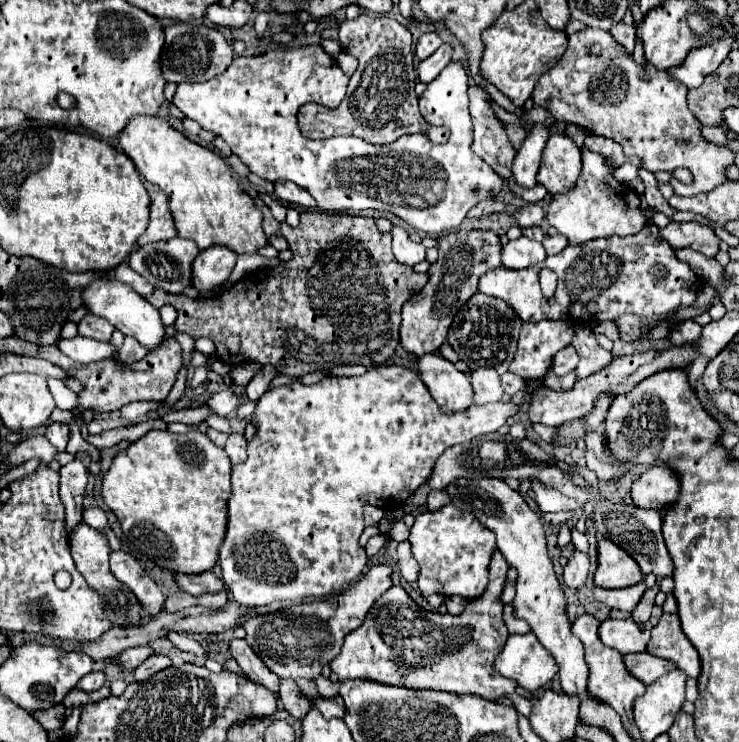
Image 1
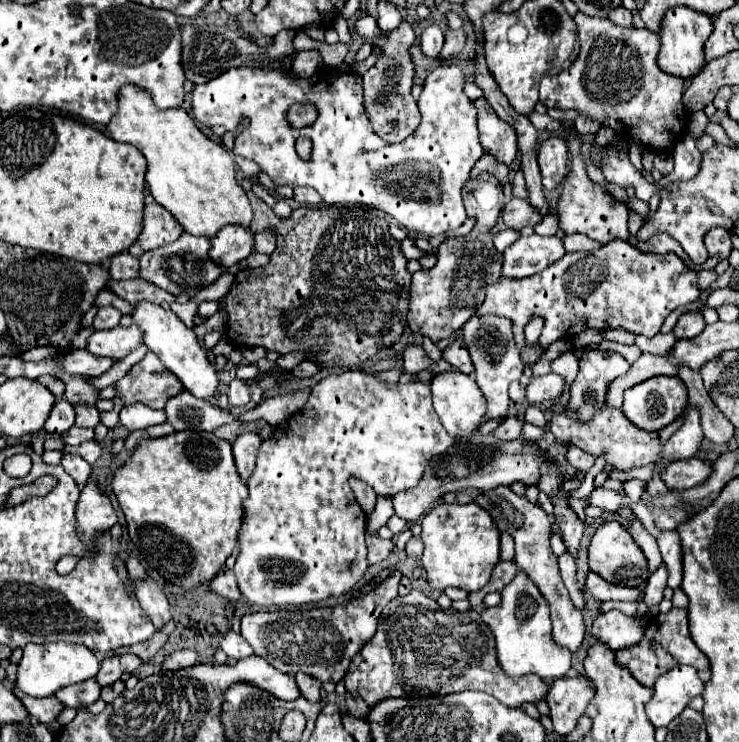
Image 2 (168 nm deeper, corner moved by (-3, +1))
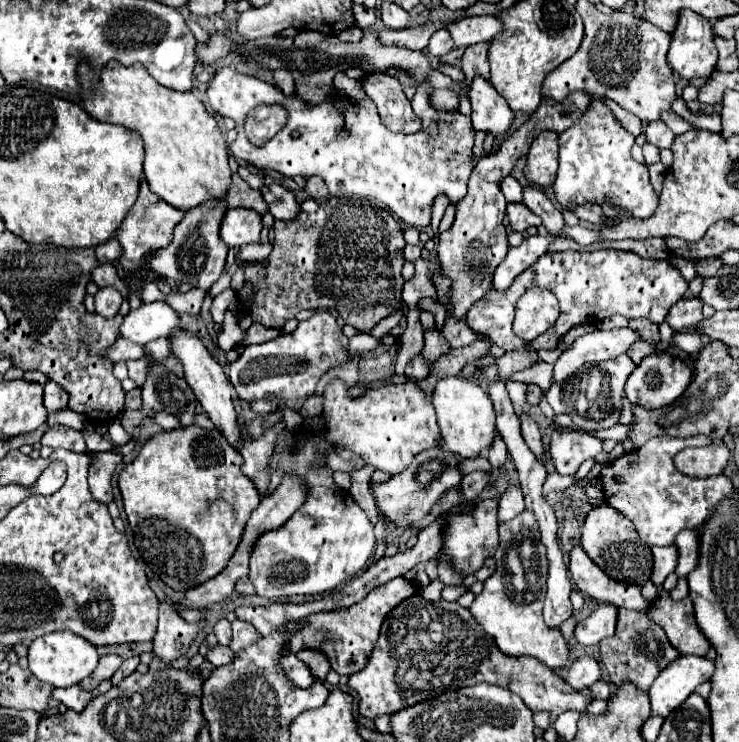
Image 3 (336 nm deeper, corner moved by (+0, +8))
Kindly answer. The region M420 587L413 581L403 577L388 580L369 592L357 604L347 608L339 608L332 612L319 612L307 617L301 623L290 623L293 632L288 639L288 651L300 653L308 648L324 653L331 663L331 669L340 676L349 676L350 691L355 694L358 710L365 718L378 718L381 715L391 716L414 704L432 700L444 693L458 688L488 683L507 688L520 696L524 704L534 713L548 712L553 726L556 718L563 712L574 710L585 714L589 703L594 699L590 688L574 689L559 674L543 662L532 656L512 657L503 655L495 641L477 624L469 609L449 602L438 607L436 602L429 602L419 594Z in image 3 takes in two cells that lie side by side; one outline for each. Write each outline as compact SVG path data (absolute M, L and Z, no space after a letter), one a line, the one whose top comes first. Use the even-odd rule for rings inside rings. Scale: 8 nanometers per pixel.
M398 577L388 580L386 584L380 584L353 606L339 608L332 612L319 612L308 616L301 623L290 623L288 627L293 633L288 639L288 651L300 653L304 648L320 651L329 659L331 669L337 671L337 674L352 676L361 671L369 661L387 615L400 602L415 596L419 591L420 587L415 581L410 582L403 577Z
M419 593L400 602L387 615L369 661L348 680L359 713L370 720L381 715L391 716L414 704L479 683L507 688L520 696L534 713L548 712L552 726L563 712L574 710L585 714L594 699L590 688L574 689L553 669L532 656L503 655L469 609L457 601L449 602L447 608L441 604L440 608Z

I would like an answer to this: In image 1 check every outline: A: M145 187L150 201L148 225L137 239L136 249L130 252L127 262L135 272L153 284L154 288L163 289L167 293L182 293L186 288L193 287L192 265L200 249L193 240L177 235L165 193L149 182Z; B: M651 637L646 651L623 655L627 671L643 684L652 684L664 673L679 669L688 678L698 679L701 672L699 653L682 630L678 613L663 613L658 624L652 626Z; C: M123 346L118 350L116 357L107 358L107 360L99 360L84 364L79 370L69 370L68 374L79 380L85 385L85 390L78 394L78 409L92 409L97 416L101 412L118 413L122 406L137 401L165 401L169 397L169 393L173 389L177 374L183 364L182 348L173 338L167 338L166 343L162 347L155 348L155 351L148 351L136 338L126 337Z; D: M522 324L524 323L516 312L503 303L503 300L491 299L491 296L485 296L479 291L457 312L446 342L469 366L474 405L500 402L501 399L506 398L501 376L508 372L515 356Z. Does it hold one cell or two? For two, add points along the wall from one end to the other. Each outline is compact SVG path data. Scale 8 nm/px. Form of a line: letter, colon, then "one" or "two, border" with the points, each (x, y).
A: two, border (177, 236), (156, 241), (136, 247)
B: two, border (645, 651), (656, 657), (671, 660), (676, 668)
C: two, border (149, 353), (130, 365), (120, 363), (116, 357)
D: one

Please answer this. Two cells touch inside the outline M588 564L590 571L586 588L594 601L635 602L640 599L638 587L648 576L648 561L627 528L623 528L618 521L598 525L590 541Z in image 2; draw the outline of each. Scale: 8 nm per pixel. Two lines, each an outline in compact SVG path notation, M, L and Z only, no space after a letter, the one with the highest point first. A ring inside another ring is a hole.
M618 521L600 523L590 541L589 569L614 585L640 587L648 576L648 561L642 549L635 543L627 528Z
M589 571L586 578L586 588L590 597L598 603L606 601L632 602L640 599L640 589L638 587L625 587L614 585L593 571Z

